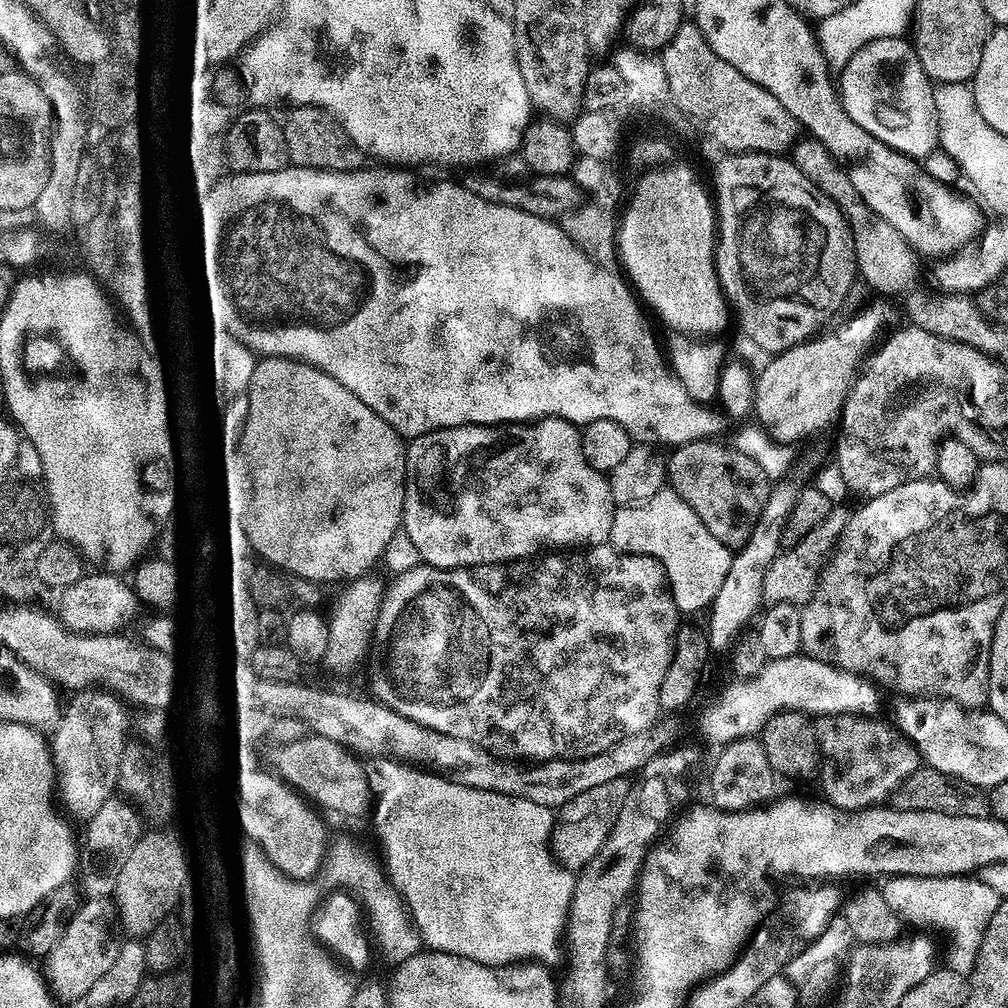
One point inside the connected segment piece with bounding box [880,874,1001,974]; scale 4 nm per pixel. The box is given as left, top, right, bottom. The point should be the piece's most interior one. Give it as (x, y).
(962, 905)

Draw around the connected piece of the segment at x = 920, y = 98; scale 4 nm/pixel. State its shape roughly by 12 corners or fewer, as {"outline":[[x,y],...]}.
{"outline":[[907,39],[838,74],[840,104],[885,147],[937,151],[934,84]]}

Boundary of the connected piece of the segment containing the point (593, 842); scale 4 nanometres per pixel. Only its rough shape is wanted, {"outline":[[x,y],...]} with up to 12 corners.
{"outline":[[614,778],[559,809],[552,852],[584,870],[634,788]]}

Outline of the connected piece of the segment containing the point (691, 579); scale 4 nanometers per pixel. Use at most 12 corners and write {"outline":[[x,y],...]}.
{"outline":[[671,490],[617,507],[610,544],[661,564],[681,613],[734,555]]}

